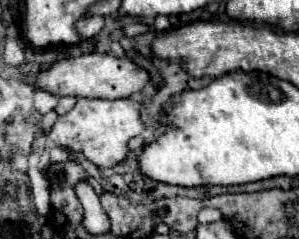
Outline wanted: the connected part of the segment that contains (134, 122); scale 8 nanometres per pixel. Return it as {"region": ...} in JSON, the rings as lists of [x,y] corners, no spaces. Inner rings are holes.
{"region":[[[79,98],[73,110],[69,110],[63,116],[57,116],[55,124],[51,126],[49,140],[55,146],[81,152],[95,166],[111,168],[111,166],[115,166],[127,158],[129,138],[139,136],[145,130],[143,122],[139,118],[139,106],[141,104],[133,98],[119,98],[119,100]]]}

